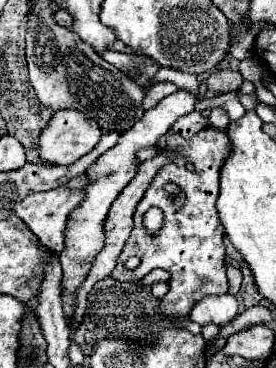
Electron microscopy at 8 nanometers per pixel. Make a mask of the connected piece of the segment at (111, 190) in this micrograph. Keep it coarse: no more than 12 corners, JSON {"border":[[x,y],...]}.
{"border":[[196,97],[162,99],[86,171],[92,183],[70,215],[62,303],[104,245],[104,219],[138,171],[136,151],[156,145]]}

